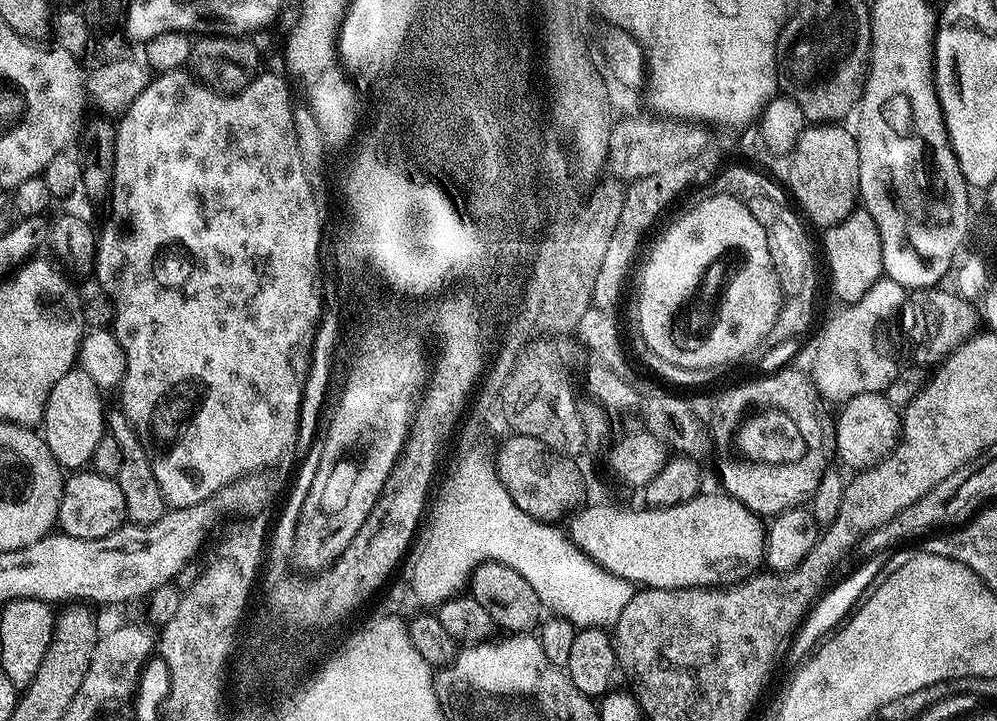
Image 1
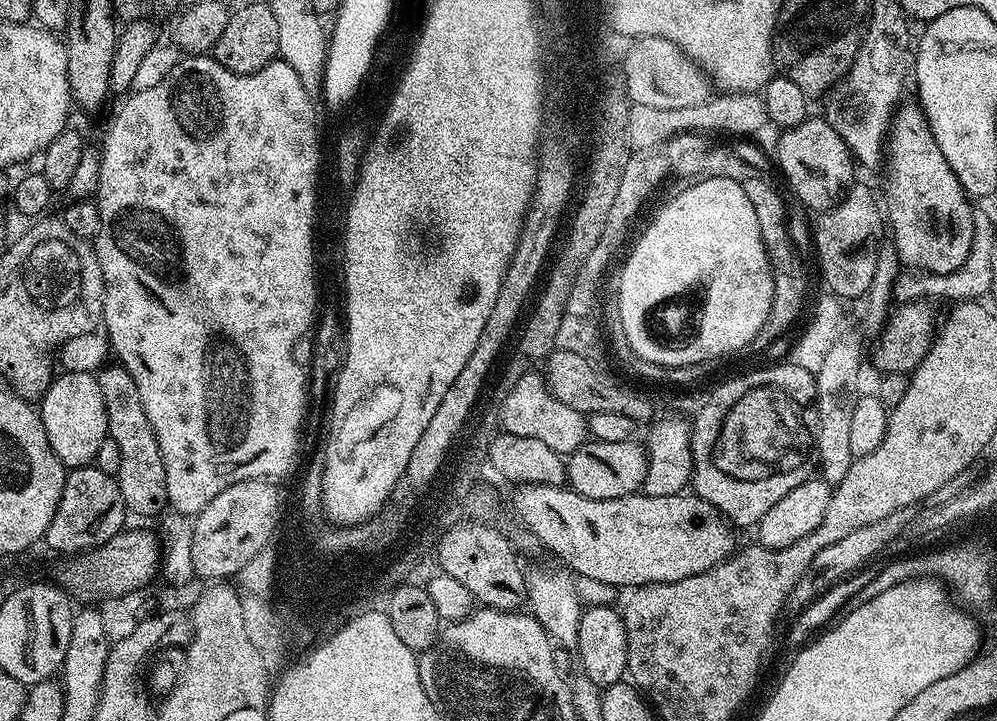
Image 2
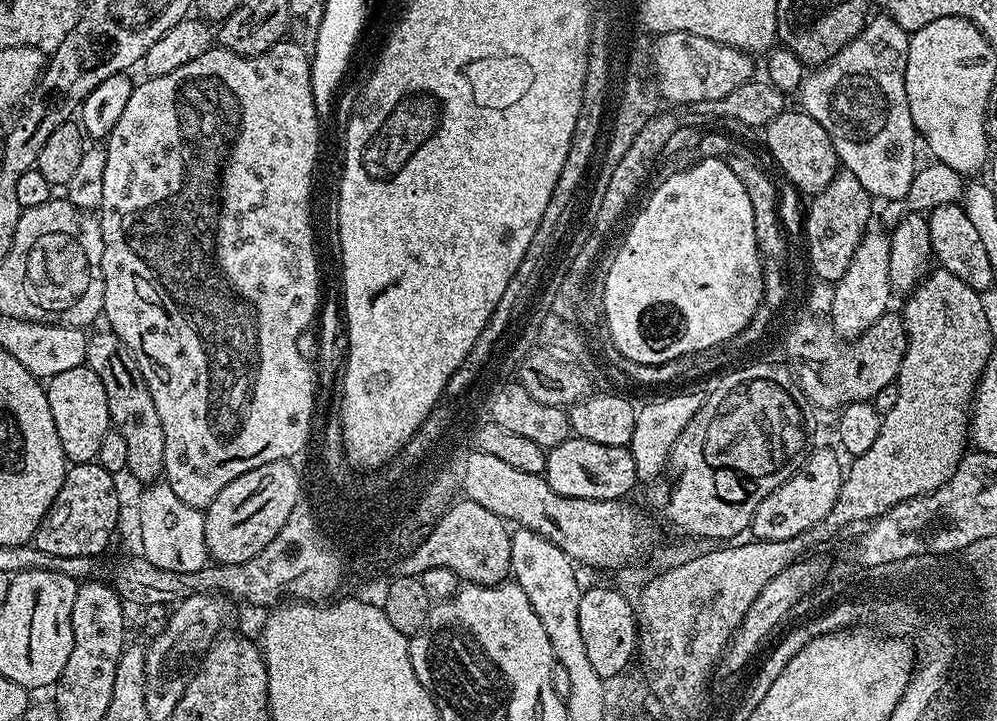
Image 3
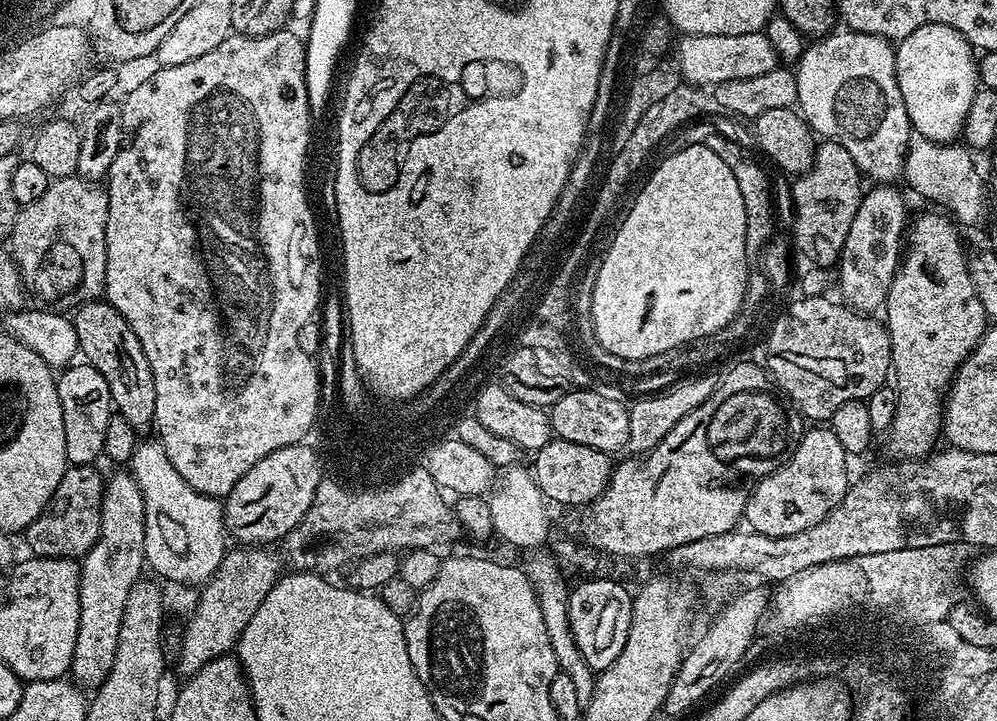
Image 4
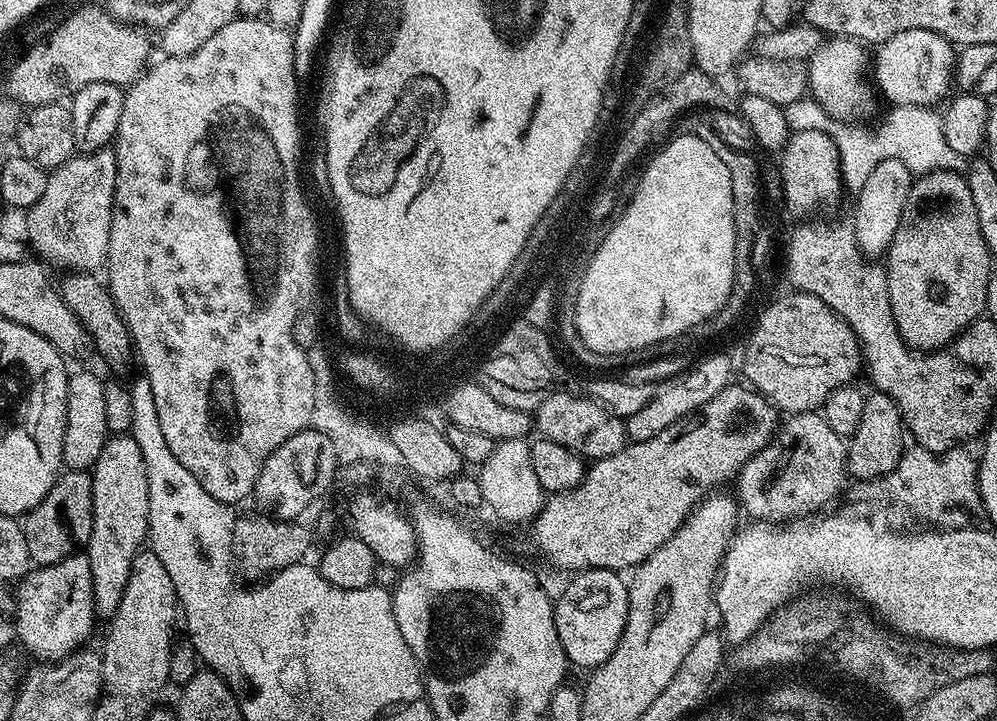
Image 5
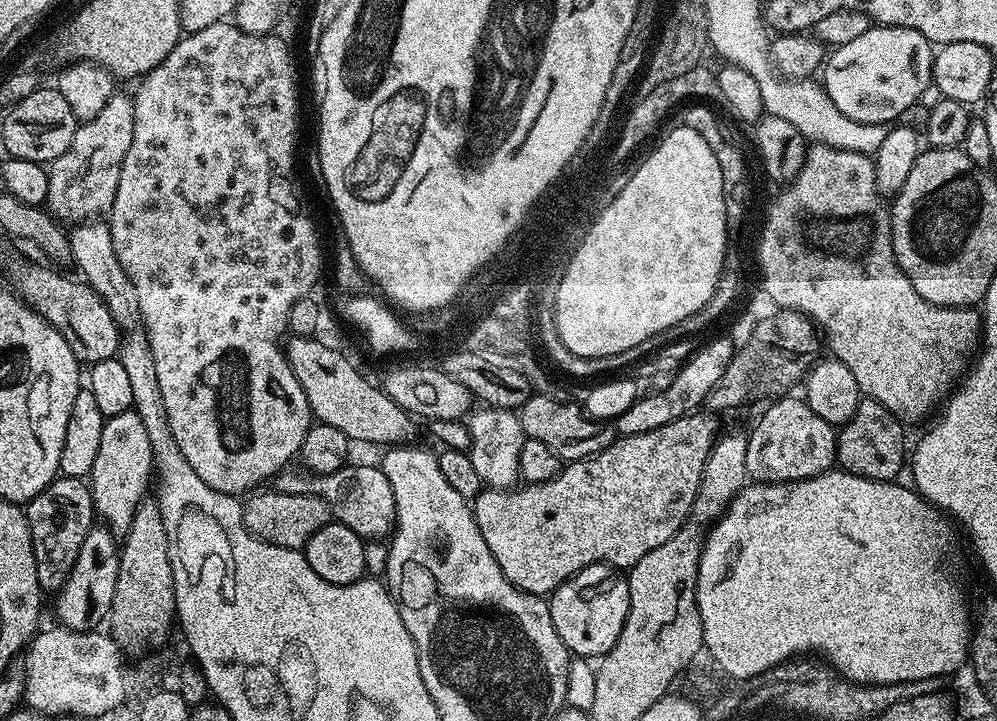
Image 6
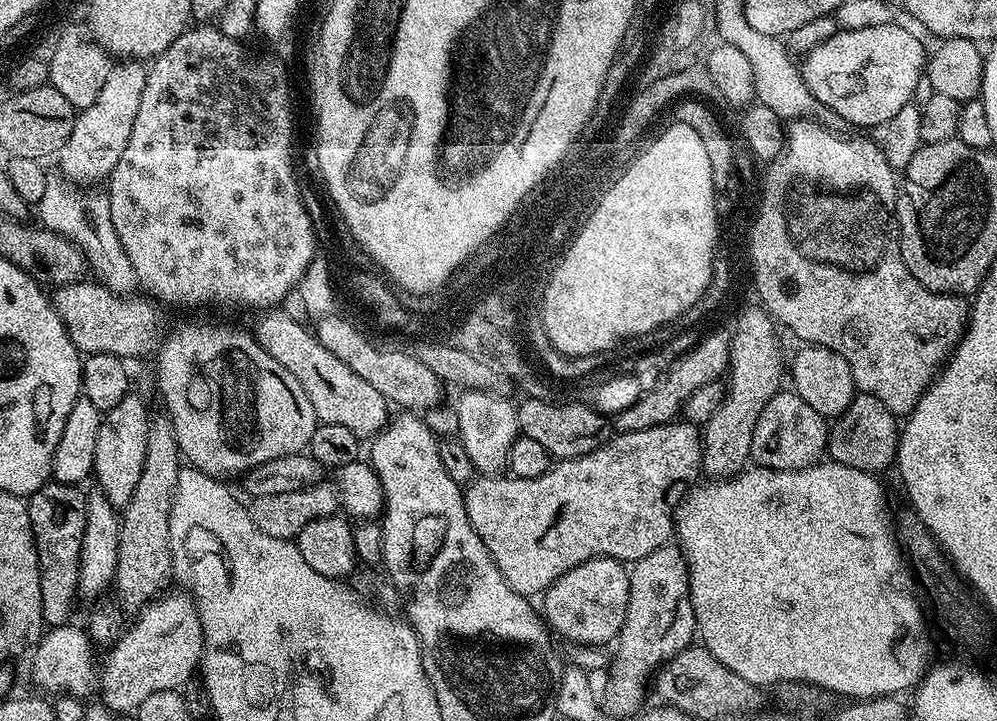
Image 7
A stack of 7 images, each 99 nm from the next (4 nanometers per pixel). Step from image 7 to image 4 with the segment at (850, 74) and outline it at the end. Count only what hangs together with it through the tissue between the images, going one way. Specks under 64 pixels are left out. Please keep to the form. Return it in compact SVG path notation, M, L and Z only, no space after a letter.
M927 24L895 45L896 77L915 133L939 144L951 144L964 131L966 113L978 87L978 56L958 30Z

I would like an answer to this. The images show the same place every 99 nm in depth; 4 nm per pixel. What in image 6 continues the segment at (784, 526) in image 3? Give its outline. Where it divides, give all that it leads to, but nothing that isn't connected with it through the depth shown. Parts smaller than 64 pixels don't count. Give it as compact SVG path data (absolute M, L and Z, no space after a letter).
M792 394L775 399L760 416L760 421L753 426L748 436L746 450L746 470L753 481L762 484L787 484L797 480L809 480L812 476L821 476L837 463L837 429L822 422L814 410L810 410L807 399L795 400Z

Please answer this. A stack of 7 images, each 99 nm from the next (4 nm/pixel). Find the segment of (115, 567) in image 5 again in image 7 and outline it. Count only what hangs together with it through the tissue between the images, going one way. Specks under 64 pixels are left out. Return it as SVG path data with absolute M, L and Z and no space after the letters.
M135 394L122 398L118 406L103 413L100 421L92 471L95 483L117 510L123 510L128 505L134 494L134 486L138 486L138 474L142 474L142 462L146 458L149 423L148 408L144 405L143 398Z

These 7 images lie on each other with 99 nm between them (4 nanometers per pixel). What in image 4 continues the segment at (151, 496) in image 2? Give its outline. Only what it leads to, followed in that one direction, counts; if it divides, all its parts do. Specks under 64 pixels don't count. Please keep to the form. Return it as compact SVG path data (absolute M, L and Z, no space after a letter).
M97 298L75 309L76 316L71 317L77 330L77 342L83 359L94 365L98 374L106 378L106 386L110 386L112 407L137 434L153 427L154 424L154 374L150 374L150 362L146 362L146 354L142 350L142 342L138 342L138 334L130 330L126 318L114 310L107 299Z

